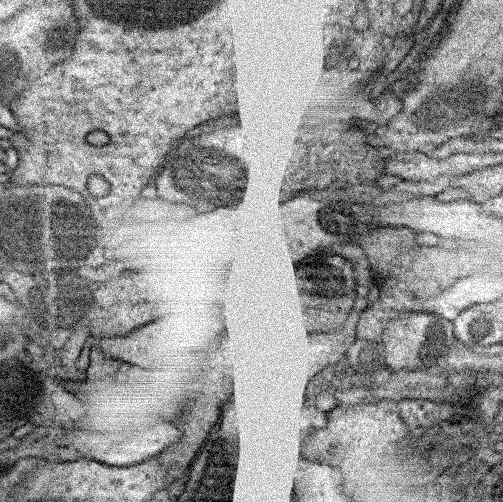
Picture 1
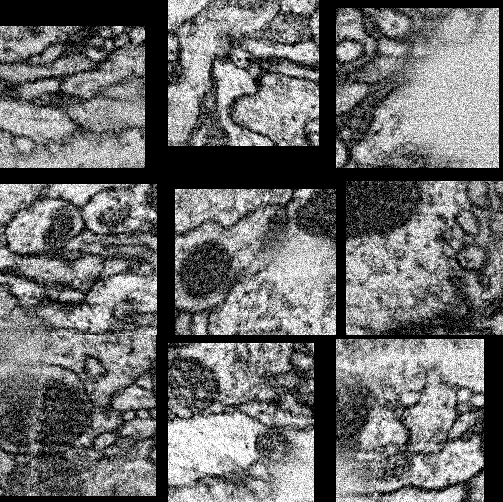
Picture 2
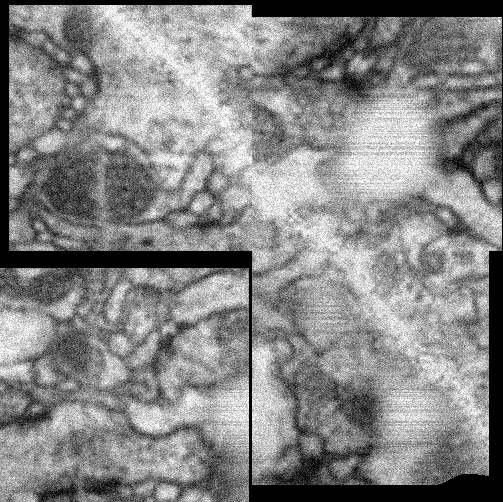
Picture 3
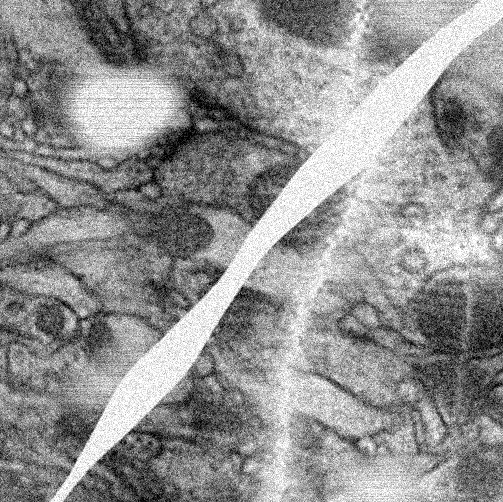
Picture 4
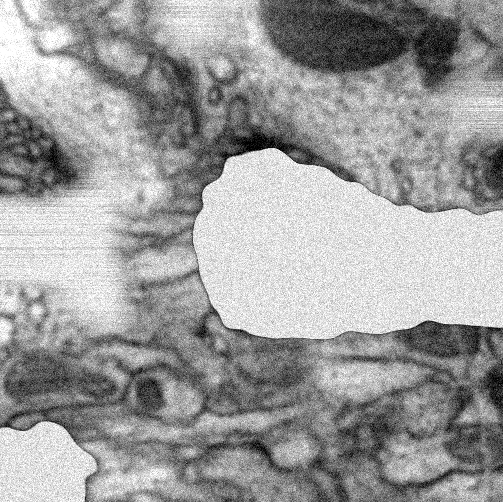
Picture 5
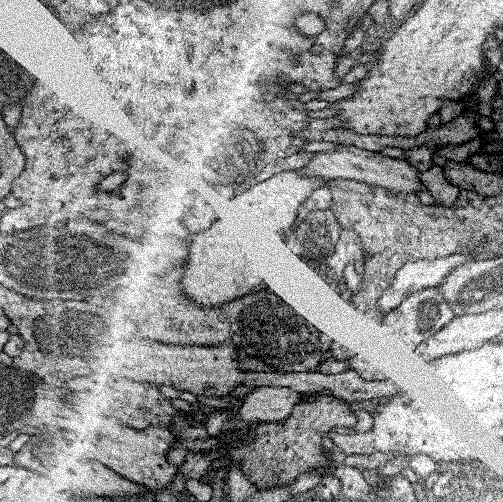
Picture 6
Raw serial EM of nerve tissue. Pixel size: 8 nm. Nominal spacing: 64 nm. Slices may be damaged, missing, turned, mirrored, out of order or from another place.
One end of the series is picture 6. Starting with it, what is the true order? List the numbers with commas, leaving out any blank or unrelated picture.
6, 5, 2, 1, 4, 3

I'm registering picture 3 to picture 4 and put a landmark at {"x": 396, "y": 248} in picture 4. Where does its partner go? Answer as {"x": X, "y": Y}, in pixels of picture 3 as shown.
{"x": 175, "y": 124}

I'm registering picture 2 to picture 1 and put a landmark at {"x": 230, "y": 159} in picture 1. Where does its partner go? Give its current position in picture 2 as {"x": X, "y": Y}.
{"x": 209, "y": 370}

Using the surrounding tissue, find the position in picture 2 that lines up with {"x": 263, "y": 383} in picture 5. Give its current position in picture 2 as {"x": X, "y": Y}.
{"x": 248, "y": 9}

